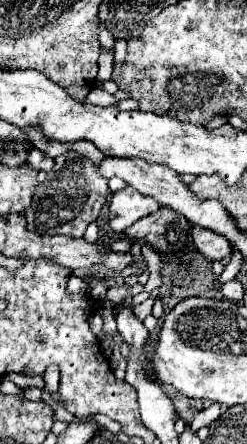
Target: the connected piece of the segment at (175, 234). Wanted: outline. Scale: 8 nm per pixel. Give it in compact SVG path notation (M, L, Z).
M162 207L156 213L136 221L126 229L126 235L130 239L138 239L148 243L158 253L168 255L168 261L164 263L162 275L162 287L160 287L160 301L164 303L164 311L170 313L176 303L180 303L186 297L216 297L216 291L212 291L212 263L194 247L192 243L192 225L188 219L174 209Z

